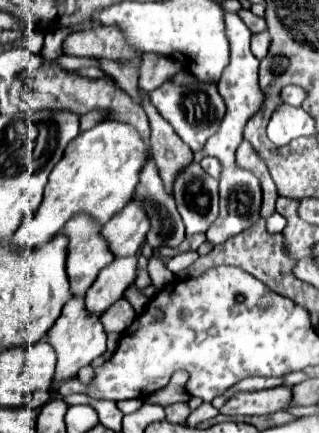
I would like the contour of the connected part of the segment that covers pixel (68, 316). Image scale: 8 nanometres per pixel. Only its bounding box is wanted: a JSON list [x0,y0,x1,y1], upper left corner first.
[46,296,106,384]

